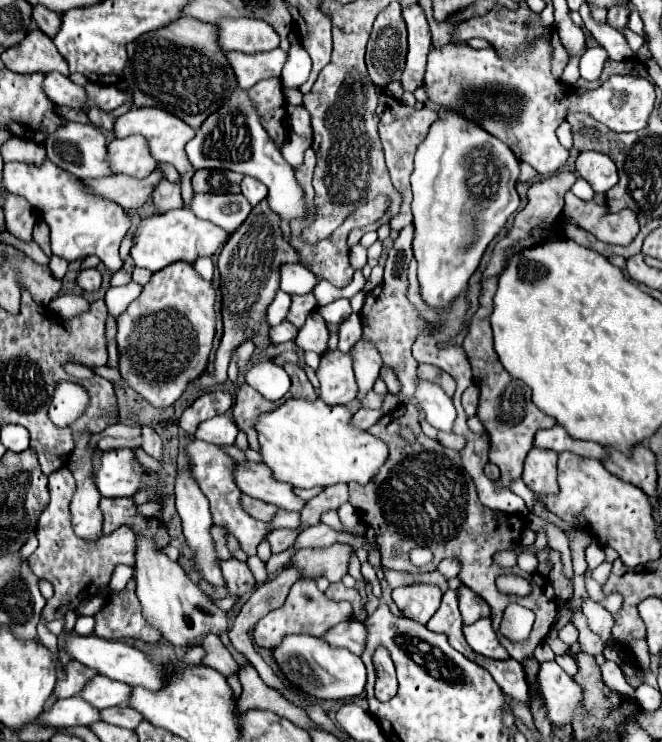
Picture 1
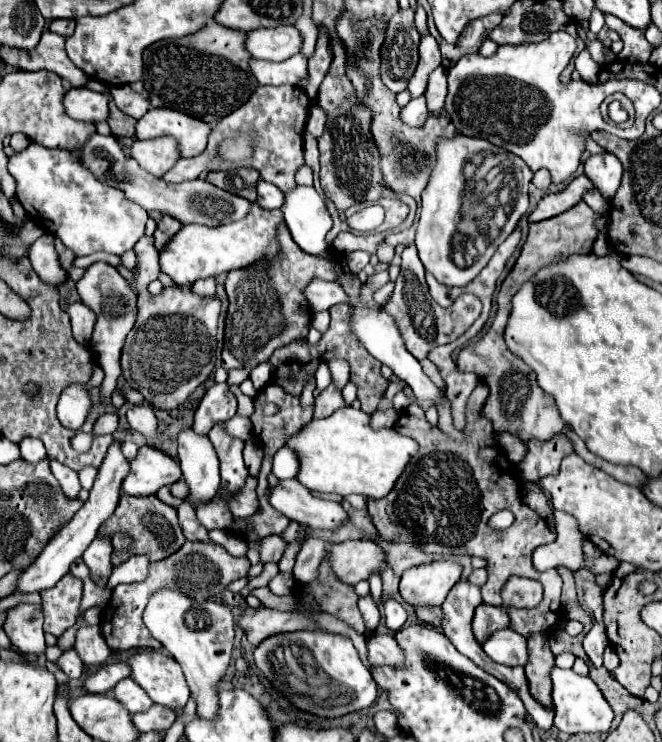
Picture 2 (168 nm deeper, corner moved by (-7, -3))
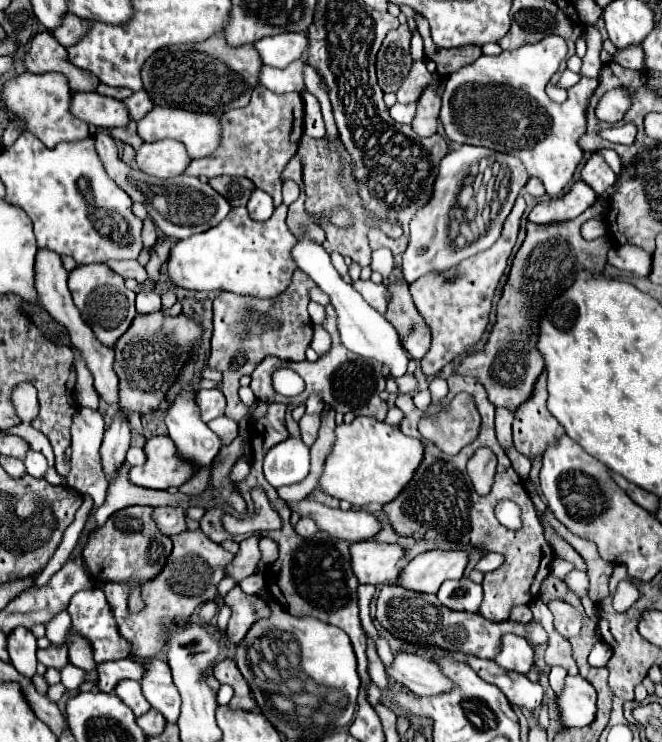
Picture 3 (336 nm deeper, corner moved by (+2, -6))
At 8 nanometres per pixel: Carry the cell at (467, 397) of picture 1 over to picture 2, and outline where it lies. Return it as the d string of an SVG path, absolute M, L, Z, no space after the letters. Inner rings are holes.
M483 381L477 383L477 387L473 389L471 397L467 399L467 407L465 407L465 419L467 425L463 429L465 439L455 441L449 435L445 435L439 427L429 425L429 421L425 419L423 409L417 403L411 403L407 407L407 411L401 415L401 419L395 423L395 431L419 441L419 453L409 461L407 469L403 471L403 475L399 477L399 481L395 483L393 491L383 497L383 499L369 499L367 501L367 509L373 517L373 523L377 525L379 533L389 539L389 541L407 541L419 549L423 549L425 553L437 553L437 555L477 555L487 559L487 573L489 573L489 581L483 585L483 603L487 605L501 605L501 587L507 583L509 577L517 575L517 577L527 577L527 579L537 579L543 583L543 599L537 607L533 609L509 609L509 619L511 619L511 627L529 637L531 633L537 631L553 631L553 627L557 625L559 617L561 617L561 577L557 573L557 569L549 569L545 573L537 571L533 567L531 555L539 545L545 545L549 541L555 541L555 533L549 531L547 523L523 503L523 489L521 489L521 473L519 467L513 461L507 461L507 455L497 449L495 443L495 431L491 421L479 417L479 409L483 405L483 401L487 399L489 389ZM501 509L509 509L513 511L515 519L511 527L497 531L489 527L489 517Z

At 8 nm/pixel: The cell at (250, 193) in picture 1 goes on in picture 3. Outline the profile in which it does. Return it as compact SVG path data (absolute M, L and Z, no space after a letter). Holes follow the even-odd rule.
M258 188L252 192L246 208L248 208L250 216L254 220L258 220L258 222L264 222L264 220L268 220L274 214L274 202L272 202L272 198L266 192L258 190Z

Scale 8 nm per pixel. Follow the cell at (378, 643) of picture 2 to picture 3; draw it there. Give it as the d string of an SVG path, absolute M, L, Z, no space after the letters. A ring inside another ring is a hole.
M396 652L394 662L386 668L386 674L390 680L410 688L420 696L440 694L452 688L452 682L442 676L432 660L420 658L412 652Z

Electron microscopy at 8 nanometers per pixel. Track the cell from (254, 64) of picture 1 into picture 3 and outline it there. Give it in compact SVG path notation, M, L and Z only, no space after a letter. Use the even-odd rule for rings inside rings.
M302 60L292 62L286 68L270 68L264 66L260 70L260 84L276 94L284 92L302 92L304 90L304 80L302 80Z

